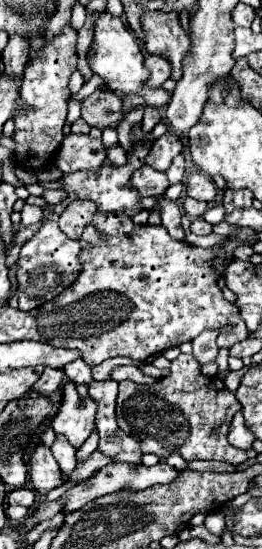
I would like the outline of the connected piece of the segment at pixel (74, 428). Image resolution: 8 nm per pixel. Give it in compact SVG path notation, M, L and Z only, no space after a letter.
M65 381L63 399L51 425L55 433L65 435L69 443L79 449L95 429L95 413L97 403L91 397L81 397L73 381Z

